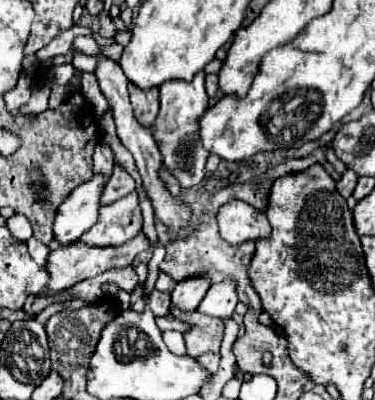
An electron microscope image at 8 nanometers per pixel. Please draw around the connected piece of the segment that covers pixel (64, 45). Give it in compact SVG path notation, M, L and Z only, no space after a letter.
M75 25L75 27L71 27L71 29L65 29L65 31L61 31L47 47L39 49L39 51L37 51L37 57L39 57L41 61L45 61L45 59L55 57L55 55L73 53L73 41L75 41L75 37L79 37L79 35L93 37L93 31L91 31L91 29L83 29L83 27L79 27L79 25Z

